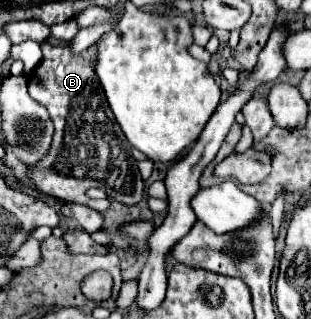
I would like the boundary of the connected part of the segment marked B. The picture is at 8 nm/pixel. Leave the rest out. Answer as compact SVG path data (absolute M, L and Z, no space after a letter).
M45 41L41 45L41 51L43 51L43 59L29 73L27 87L29 87L29 95L49 111L51 121L55 125L55 133L53 133L53 143L49 147L49 155L45 155L45 159L41 159L41 163L37 163L37 167L29 167L31 183L35 185L37 191L51 195L51 197L57 197L57 199L63 199L63 201L87 203L85 191L89 187L99 187L109 197L115 197L117 201L121 201L125 205L141 203L145 185L143 185L141 173L137 169L137 161L131 155L131 145L125 139L121 127L117 125L113 111L109 109L103 87L101 87L97 73L95 73L97 47L93 45L85 51L81 51L79 55L75 55L71 51L71 45L49 45Z

